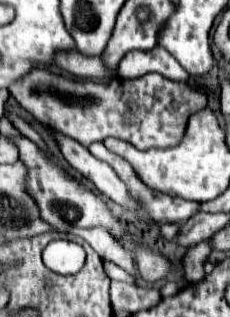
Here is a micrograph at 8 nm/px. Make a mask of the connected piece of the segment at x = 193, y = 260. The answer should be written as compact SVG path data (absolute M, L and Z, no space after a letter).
M201 242L185 252L185 256L181 258L181 272L187 282L199 282L201 278L205 278L205 270L199 270L199 268L207 260L209 252L211 252L209 242Z

